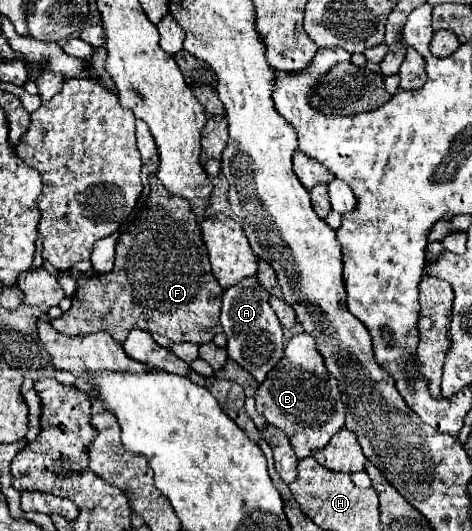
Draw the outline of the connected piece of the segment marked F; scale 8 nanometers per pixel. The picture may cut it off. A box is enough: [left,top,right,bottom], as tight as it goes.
[51,176,223,344]

